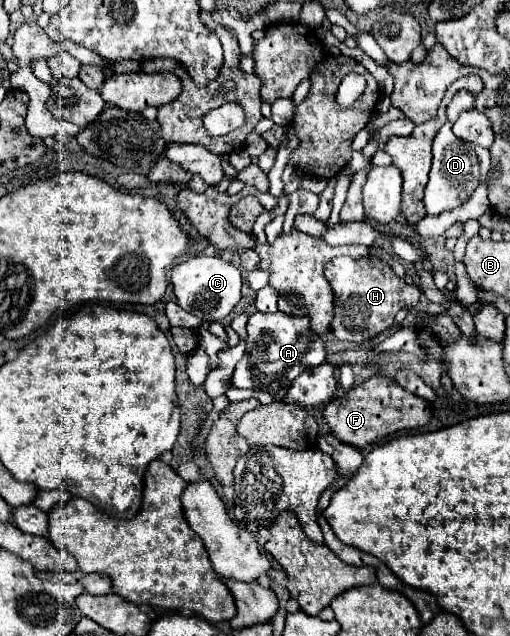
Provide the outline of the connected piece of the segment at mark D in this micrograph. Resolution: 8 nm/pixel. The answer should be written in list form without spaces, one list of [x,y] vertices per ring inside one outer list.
[[[446,123],[440,131],[438,137],[432,143],[432,169],[430,169],[430,181],[424,189],[424,205],[428,215],[438,215],[442,211],[450,211],[458,205],[462,205],[470,193],[482,183],[482,177],[486,179],[492,163],[490,163],[490,151],[478,145],[468,145],[466,141],[460,141],[452,131],[452,123]]]

